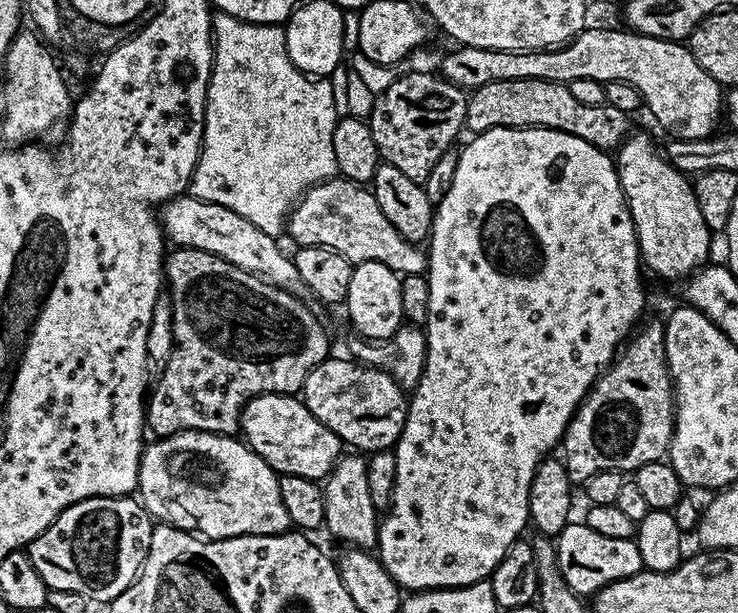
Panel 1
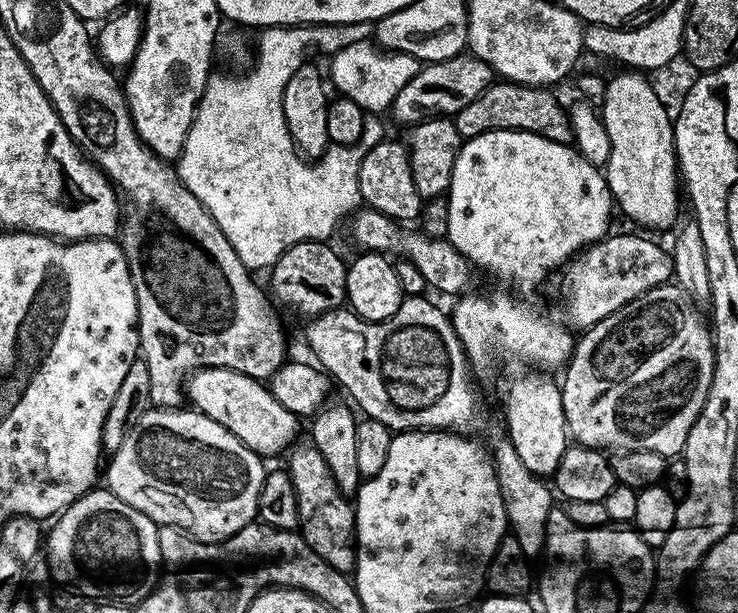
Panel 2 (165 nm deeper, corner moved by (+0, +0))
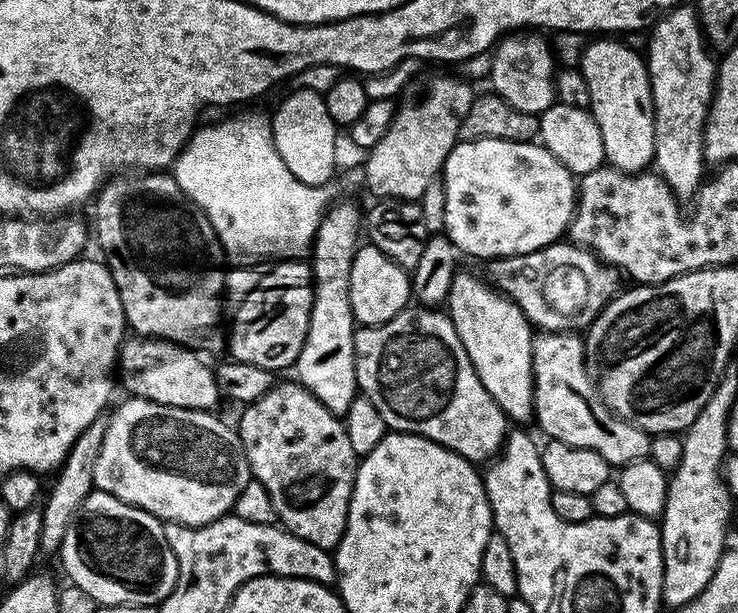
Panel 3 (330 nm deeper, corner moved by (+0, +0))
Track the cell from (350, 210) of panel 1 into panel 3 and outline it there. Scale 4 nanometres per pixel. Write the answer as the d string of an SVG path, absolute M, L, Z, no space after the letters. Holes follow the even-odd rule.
M557 242L542 250L534 250L530 254L521 256L502 256L487 261L486 268L488 268L487 279L494 285L496 291L510 297L522 310L529 324L544 332L576 334L581 330L587 330L596 321L596 315L615 298L622 288L620 285L622 276L617 269L597 258L595 252L590 252L587 248L581 248L580 245L571 242Z

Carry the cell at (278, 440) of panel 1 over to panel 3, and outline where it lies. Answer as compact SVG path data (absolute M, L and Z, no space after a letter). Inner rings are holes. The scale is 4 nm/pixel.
M128 338L120 346L118 361L118 380L124 383L129 397L137 400L153 400L175 408L198 408L201 410L215 409L215 404L222 400L222 389L216 381L215 371L207 368L199 360L193 349L185 348L183 344L172 344L168 340L153 340L151 338Z

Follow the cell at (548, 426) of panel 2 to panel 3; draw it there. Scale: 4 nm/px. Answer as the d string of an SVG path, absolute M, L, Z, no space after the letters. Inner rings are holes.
M464 270L457 271L446 301L446 315L452 320L454 330L458 330L458 338L462 338L462 346L490 398L498 402L509 421L516 423L517 420L520 423L517 425L524 426L534 416L534 328L510 297L496 291L483 275L480 276Z

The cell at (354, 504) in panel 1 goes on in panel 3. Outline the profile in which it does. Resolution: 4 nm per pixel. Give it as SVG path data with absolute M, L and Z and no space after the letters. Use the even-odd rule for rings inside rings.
M342 200L333 203L320 219L316 238L310 249L314 281L312 313L310 326L306 330L306 342L294 365L298 383L308 388L310 394L314 394L314 398L318 398L322 406L326 406L326 410L341 418L348 413L350 402L354 402L358 395L354 358L354 338L358 325L352 318L348 283L350 266L362 240L362 212L350 201Z

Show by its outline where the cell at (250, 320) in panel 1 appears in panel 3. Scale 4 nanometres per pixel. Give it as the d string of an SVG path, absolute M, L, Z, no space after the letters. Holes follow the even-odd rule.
M148 170L143 174L117 174L105 183L95 197L96 204L96 228L94 224L94 240L100 243L100 248L104 251L103 259L106 261L108 269L112 271L114 282L118 286L118 294L122 298L122 310L127 327L132 328L137 337L151 338L153 340L168 340L172 344L183 344L185 348L201 350L205 348L208 352L216 352L223 349L226 344L225 329L220 329L220 315L224 312L224 300L220 295L226 292L226 257L224 248L220 245L219 238L216 237L214 226L206 218L206 214L193 200L189 200L180 191L175 175L164 170Z

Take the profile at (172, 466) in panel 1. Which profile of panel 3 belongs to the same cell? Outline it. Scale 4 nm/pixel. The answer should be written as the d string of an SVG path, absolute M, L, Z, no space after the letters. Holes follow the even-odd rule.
M135 398L125 399L125 404L120 404L116 408L116 413L108 420L106 438L102 438L102 450L98 453L98 462L94 462L94 482L99 491L110 494L122 502L126 502L135 508L141 508L157 516L161 522L173 520L179 524L209 524L218 518L229 515L235 509L238 502L238 494L242 494L242 489L246 487L246 482L252 479L252 471L248 465L248 459L244 453L244 447L240 441L240 433L235 427L223 424L218 417L212 416L211 411L198 408L175 408L159 404L153 400L137 400Z

